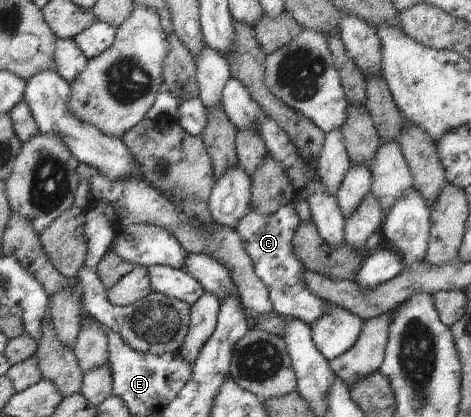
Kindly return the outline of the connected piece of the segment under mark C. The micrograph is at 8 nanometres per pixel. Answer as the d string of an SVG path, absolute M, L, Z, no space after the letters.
M293 204L285 205L278 208L277 212L270 215L262 215L260 212L251 208L237 225L235 229L241 237L244 249L253 261L255 272L262 280L268 290L269 298L271 299L275 312L278 312L282 317L291 317L293 319L302 320L305 324L311 326L316 320L319 320L326 312L326 301L315 296L304 283L303 266L300 260L293 252L292 238L299 226L300 220L295 211Z

